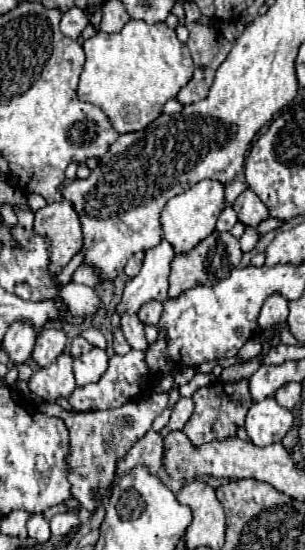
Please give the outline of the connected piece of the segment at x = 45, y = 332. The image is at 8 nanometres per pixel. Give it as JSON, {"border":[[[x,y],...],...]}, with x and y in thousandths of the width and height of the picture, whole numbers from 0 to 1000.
{"border":[[[141,596],[115,611],[115,633],[108,633],[102,651],[121,658],[128,669],[148,669],[167,658],[180,658],[193,644],[207,644],[213,629],[220,629],[220,611],[207,600]]]}

